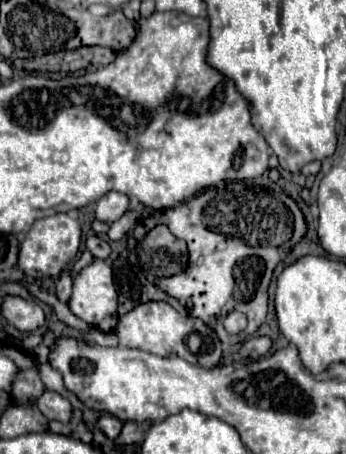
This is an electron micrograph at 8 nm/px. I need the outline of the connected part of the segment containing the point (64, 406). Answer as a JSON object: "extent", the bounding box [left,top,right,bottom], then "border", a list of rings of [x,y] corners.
{"extent":[38,390,72,422],"border":[[[46,390],[38,400],[38,410],[48,418],[48,420],[58,420],[58,422],[68,422],[70,414],[72,414],[72,406],[70,402],[60,396],[58,392],[50,392]]]}

